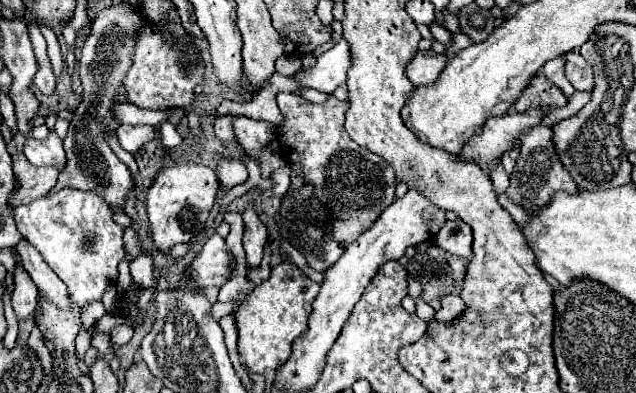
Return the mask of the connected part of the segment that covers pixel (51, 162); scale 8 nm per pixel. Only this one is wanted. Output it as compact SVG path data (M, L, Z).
M49 130L49 136L45 140L27 138L23 144L23 154L27 160L33 160L35 166L65 166L63 140L55 130Z

